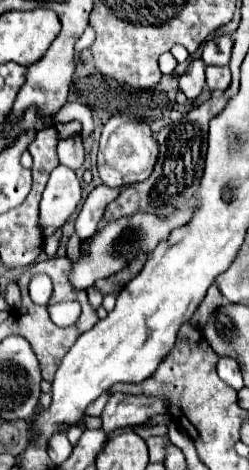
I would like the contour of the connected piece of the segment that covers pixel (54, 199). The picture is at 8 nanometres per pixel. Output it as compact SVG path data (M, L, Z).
M58 165L48 179L48 185L40 201L38 227L44 237L58 231L80 203L80 181L76 173L64 165Z

